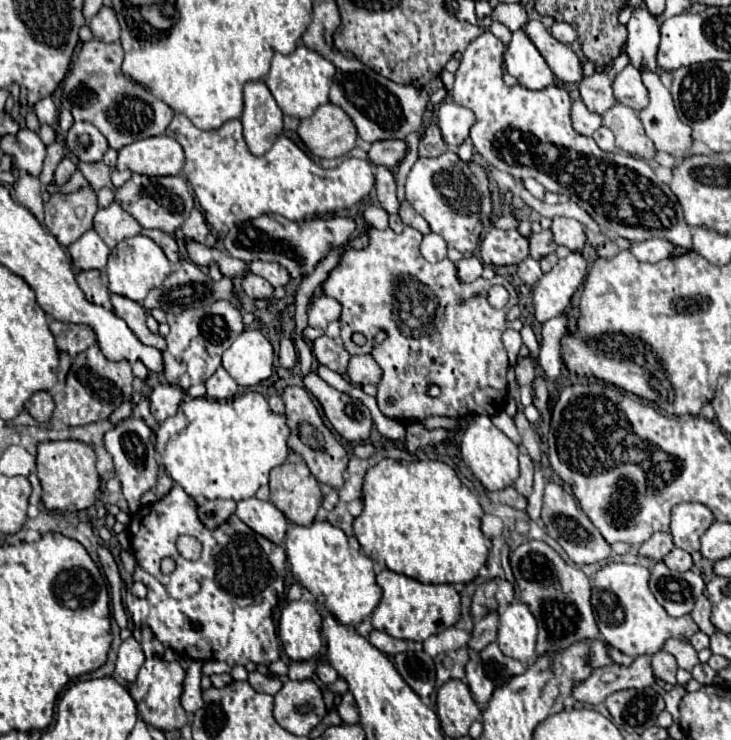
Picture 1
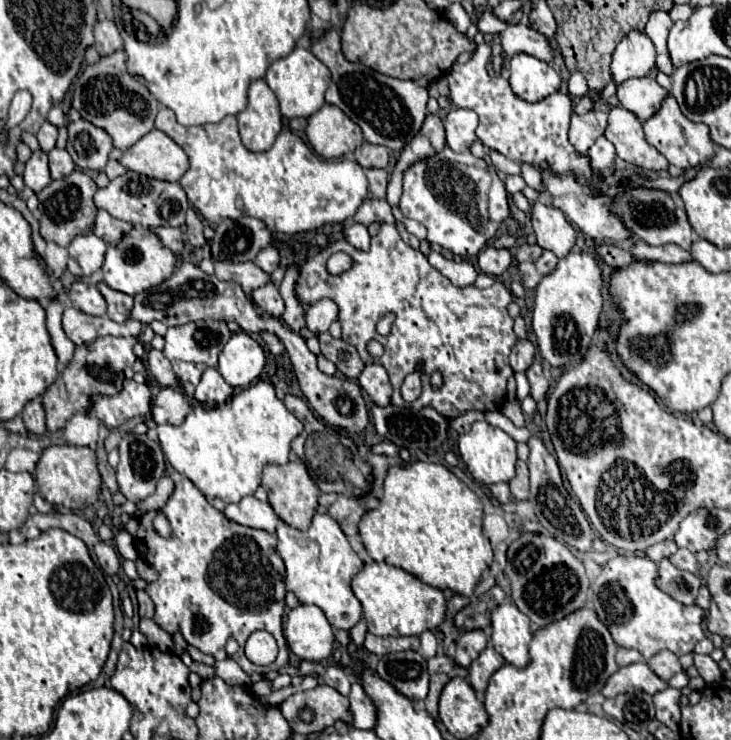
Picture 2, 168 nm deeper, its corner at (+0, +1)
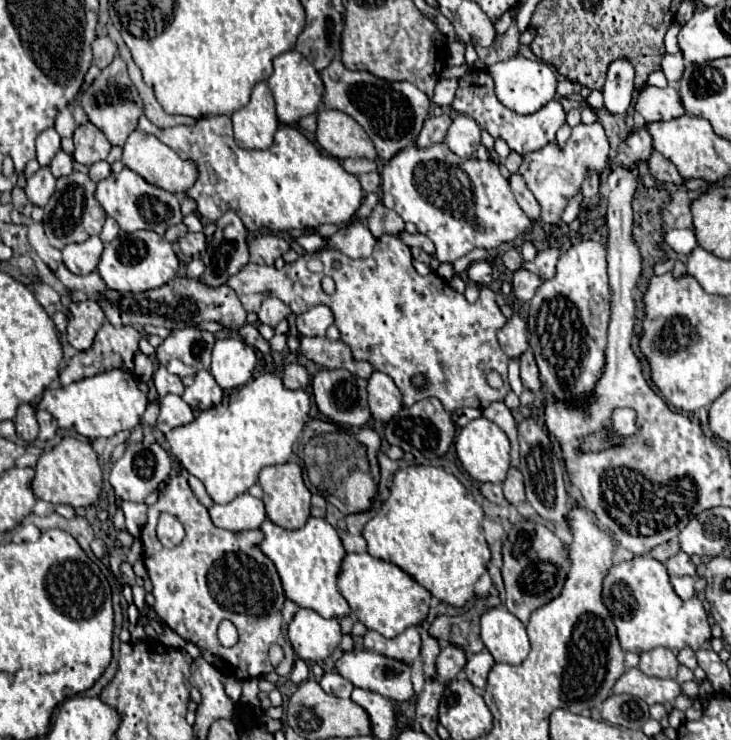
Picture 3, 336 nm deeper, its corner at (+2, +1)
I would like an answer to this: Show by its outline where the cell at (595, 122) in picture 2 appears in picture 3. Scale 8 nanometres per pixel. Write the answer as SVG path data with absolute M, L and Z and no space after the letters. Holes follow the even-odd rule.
M596 121L592 125L580 123L580 125L572 127L572 135L566 141L564 151L558 151L556 147L554 149L544 147L540 151L524 155L518 173L524 177L528 189L532 191L536 201L540 203L544 223L556 223L560 219L564 207L578 193L578 189L590 169L594 169L596 173L604 171L606 161L608 161L608 151L610 151L610 145L608 145L604 127Z

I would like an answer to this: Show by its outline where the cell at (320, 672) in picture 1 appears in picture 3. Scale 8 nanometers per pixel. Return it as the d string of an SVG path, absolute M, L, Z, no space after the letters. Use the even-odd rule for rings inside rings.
M336 671L324 673L324 677L320 679L320 685L322 685L322 689L324 689L328 695L344 697L344 699L348 699L350 693L352 693L352 689L354 689L354 685L352 685L348 679L344 679L340 673L336 673Z

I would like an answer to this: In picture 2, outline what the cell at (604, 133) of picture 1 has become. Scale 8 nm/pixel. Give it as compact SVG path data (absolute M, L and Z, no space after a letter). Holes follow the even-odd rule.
M598 137L598 141L588 151L588 159L590 159L590 167L596 173L610 169L614 165L614 159L616 159L614 145L606 137Z

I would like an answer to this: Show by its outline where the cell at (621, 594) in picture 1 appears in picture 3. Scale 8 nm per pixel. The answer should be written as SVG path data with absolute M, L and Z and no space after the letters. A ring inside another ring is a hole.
M634 557L632 561L612 565L612 569L608 569L608 573L604 577L602 601L612 615L612 621L616 625L618 639L620 639L620 645L622 645L624 651L644 653L644 651L650 651L650 649L656 649L656 647L668 647L672 653L680 653L680 649L684 649L684 647L692 647L696 651L696 649L702 647L702 643L706 639L712 637L702 601L698 597L682 601L674 593L670 581L668 581L666 567L660 561L656 561L654 557Z

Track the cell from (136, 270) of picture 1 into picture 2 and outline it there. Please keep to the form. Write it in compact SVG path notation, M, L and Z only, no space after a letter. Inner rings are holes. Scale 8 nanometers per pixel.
M136 227L136 229L130 229L120 239L120 243L108 245L102 273L104 273L104 281L112 289L122 291L126 295L136 295L166 281L166 277L172 275L174 267L176 267L176 255L150 229Z

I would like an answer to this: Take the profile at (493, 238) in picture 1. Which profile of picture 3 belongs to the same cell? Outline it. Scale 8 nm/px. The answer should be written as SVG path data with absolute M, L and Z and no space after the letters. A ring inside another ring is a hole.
M476 261L468 267L468 277L478 285L488 285L492 281L492 265L488 261Z

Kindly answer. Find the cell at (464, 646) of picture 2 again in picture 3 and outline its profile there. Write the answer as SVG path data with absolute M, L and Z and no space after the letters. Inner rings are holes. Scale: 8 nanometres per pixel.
M448 645L440 651L438 659L436 659L436 669L438 675L444 681L450 681L458 675L458 671L462 671L466 665L466 651L458 645Z

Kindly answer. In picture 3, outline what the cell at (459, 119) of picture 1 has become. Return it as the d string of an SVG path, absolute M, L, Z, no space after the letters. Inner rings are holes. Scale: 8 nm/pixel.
M458 115L452 119L452 125L446 133L446 145L462 159L472 157L480 145L480 127L468 115Z

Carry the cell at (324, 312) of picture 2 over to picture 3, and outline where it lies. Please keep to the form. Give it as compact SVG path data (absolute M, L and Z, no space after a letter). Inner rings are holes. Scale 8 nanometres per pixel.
M314 305L308 311L298 315L298 331L304 337L326 335L326 329L332 323L334 323L334 315L332 315L332 309L328 309L326 305Z

